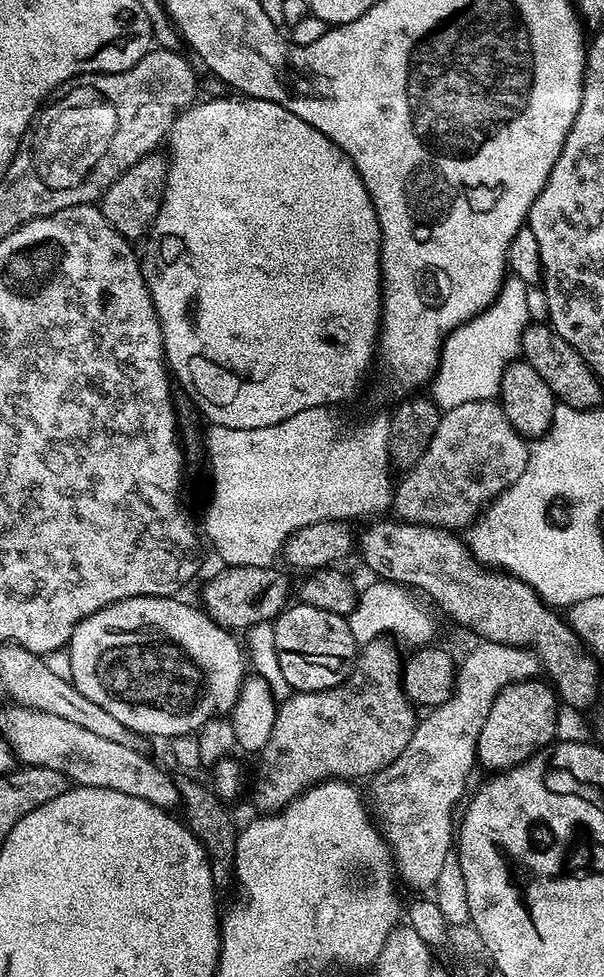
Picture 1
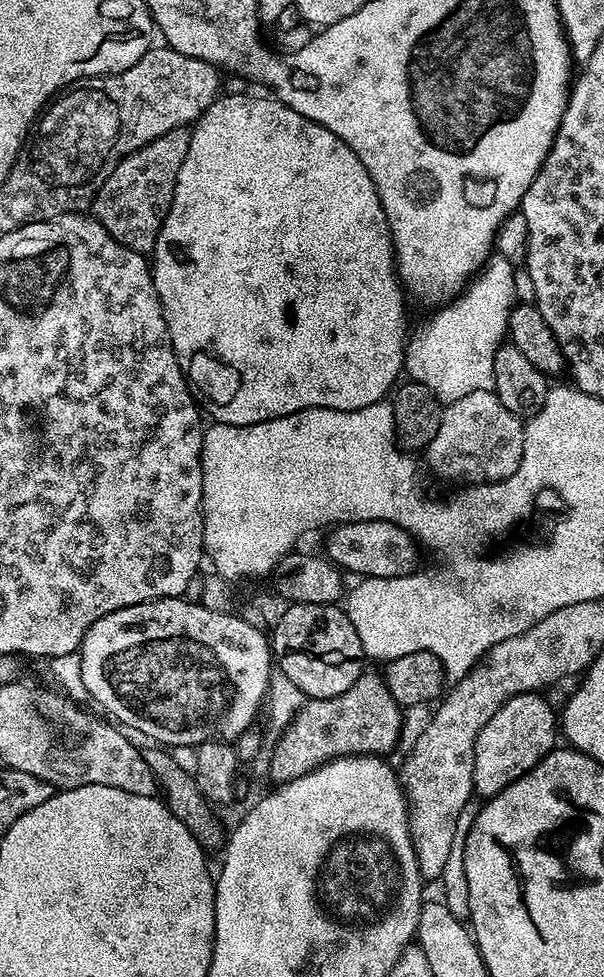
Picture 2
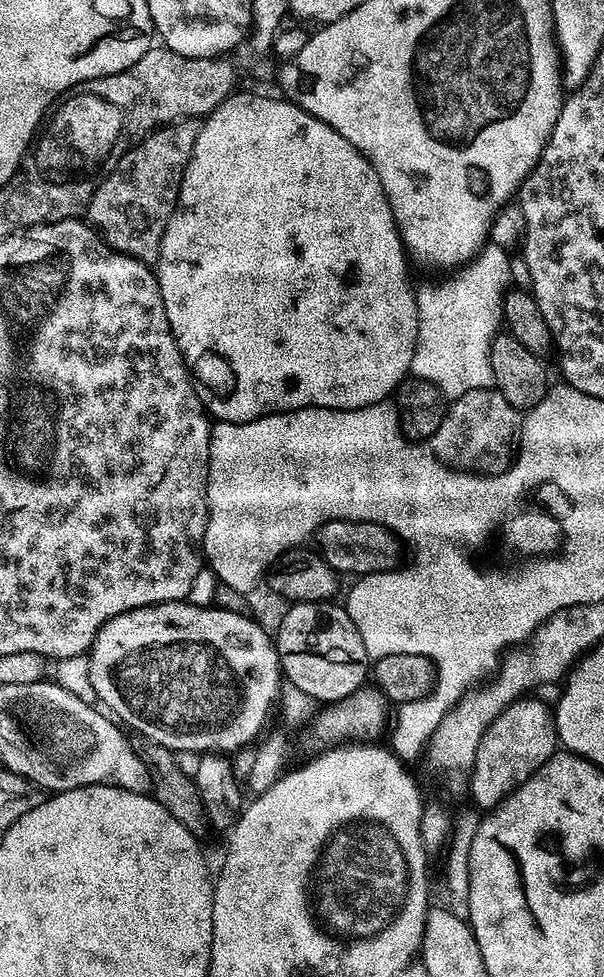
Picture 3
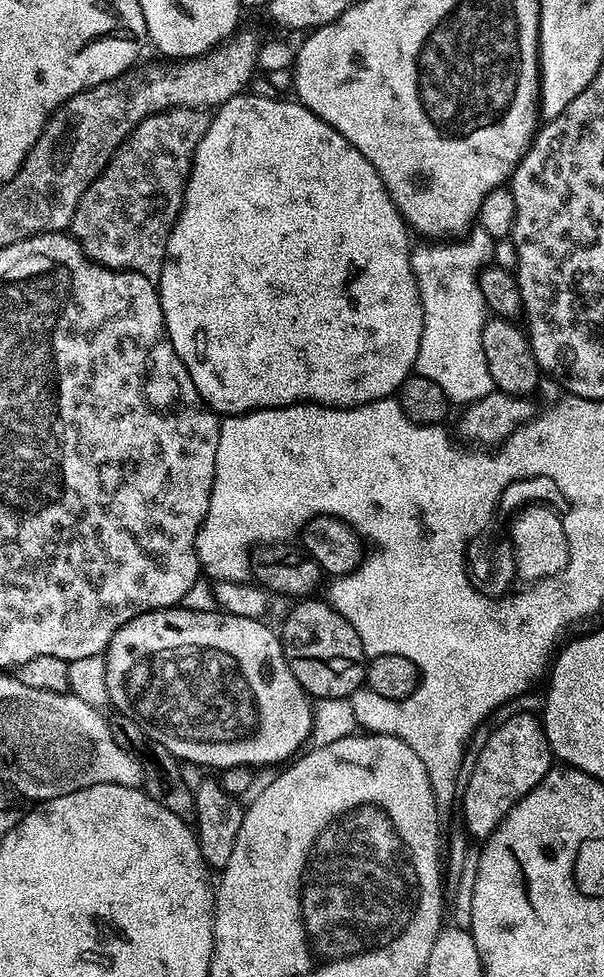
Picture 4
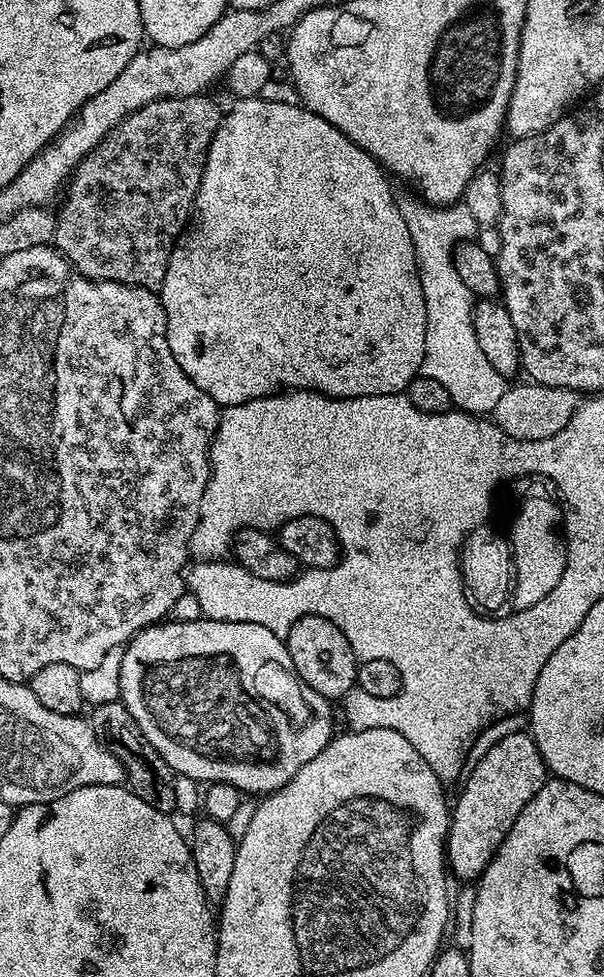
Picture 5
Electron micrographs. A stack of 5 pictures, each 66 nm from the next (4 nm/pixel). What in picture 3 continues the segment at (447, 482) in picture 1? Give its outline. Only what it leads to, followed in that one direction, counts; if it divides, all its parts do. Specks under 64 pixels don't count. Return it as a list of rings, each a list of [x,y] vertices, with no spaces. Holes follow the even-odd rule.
[[[495,387],[479,388],[455,397],[447,405],[442,426],[438,426],[436,436],[442,443],[448,444],[450,459],[464,460],[465,469],[475,470],[480,474],[492,474],[498,468],[496,459],[513,451],[521,419],[521,409],[510,406],[510,402],[506,402],[506,398],[502,398]]]

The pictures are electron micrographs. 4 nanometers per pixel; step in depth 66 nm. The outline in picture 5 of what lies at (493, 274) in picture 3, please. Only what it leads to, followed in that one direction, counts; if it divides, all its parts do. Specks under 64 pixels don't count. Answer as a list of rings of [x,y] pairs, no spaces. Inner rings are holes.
[[[412,228],[416,269],[426,298],[426,350],[421,373],[439,382],[461,412],[492,414],[506,389],[506,378],[486,362],[478,338],[474,338],[474,295],[455,269],[451,252],[440,248],[440,228]]]

